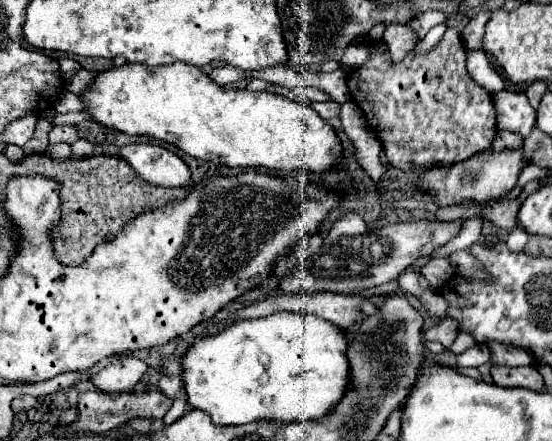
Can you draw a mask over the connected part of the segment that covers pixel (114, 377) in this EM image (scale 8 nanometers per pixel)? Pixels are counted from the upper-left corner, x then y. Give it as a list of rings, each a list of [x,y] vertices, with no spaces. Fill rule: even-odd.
[[[122,357],[104,369],[100,369],[96,375],[90,377],[96,389],[104,393],[124,393],[132,391],[134,385],[144,377],[148,371],[148,365],[134,357]]]

